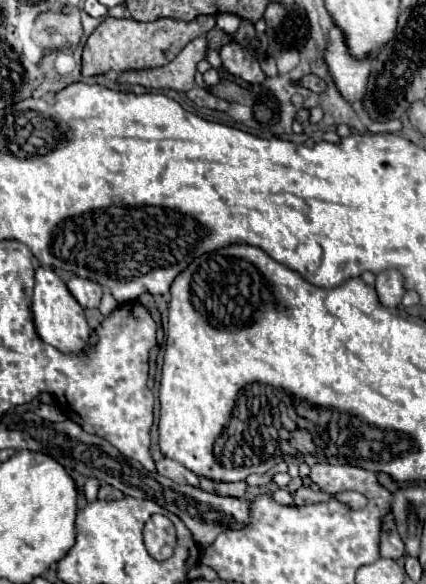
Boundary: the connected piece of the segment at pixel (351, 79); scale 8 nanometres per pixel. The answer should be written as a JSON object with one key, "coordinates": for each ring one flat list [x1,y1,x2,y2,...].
{"coordinates":[[332,25,328,31,324,63,336,83,336,89,348,103,364,101,372,57,364,57,364,59,352,57,346,45,346,37,342,29,338,29,336,25]]}

